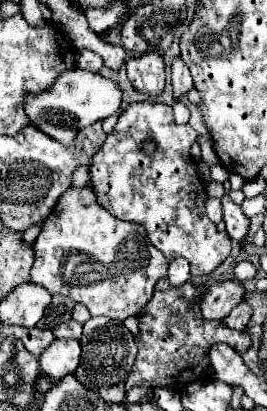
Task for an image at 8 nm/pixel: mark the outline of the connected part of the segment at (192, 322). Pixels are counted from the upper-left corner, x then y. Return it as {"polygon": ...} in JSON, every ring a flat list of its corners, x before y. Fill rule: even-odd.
{"polygon":[[167,279,157,281,153,297,145,303,139,313,139,339,137,339,137,359,133,371,127,377,125,391,131,387,169,387,175,391,185,389,189,383,197,379,209,377,209,349,215,343,227,343,239,355,243,355,251,347,249,331,229,329,223,321,207,321,201,315,199,301,203,297,203,287,193,285,191,281,181,287,173,287],[193,303,193,305,191,305]]}

